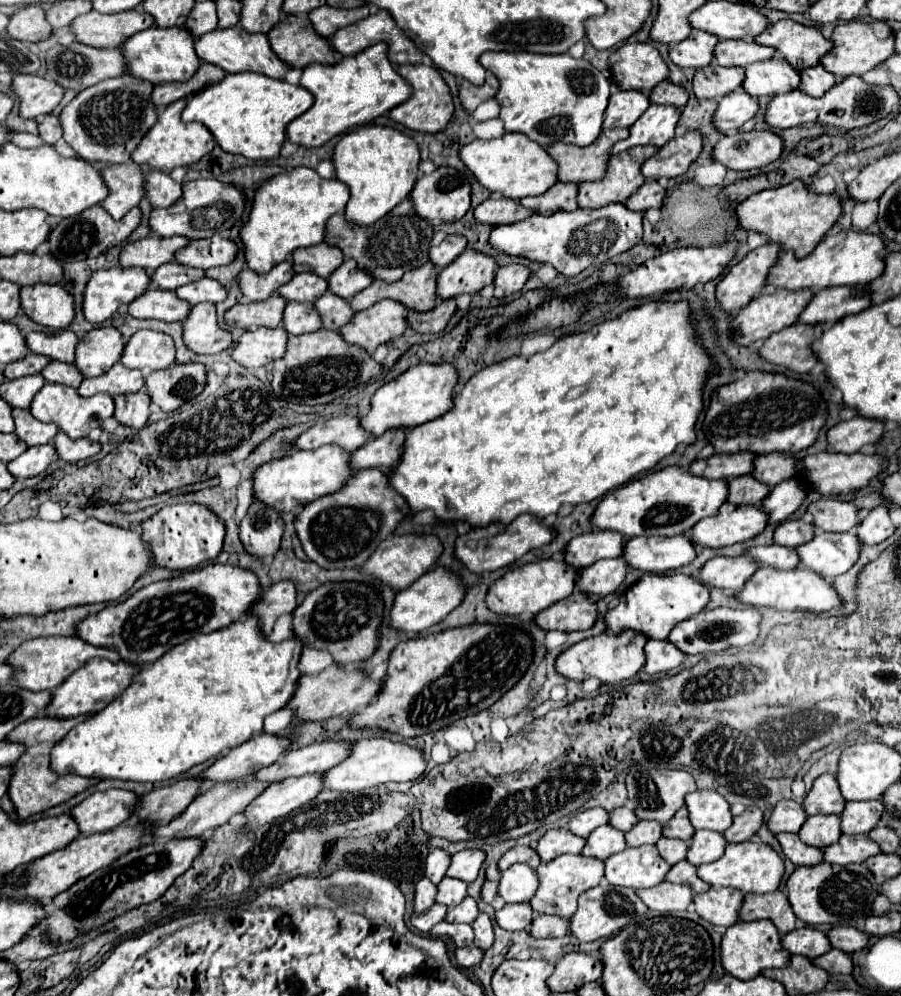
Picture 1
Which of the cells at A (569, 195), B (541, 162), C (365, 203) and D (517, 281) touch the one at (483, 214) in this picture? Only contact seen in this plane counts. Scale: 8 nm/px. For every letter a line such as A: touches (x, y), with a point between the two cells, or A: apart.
A: touches (525, 207)
B: touches (510, 198)
C: apart
D: apart

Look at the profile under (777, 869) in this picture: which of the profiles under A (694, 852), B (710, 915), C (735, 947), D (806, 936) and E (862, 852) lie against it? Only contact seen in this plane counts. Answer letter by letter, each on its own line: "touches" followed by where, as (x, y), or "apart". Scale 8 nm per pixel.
A: touches (713, 860)
B: touches (728, 887)
C: apart
D: apart
E: apart

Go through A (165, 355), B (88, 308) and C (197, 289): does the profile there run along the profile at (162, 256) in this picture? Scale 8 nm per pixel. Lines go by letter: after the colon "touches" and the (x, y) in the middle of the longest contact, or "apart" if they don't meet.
A: apart
B: touches (135, 266)
C: apart

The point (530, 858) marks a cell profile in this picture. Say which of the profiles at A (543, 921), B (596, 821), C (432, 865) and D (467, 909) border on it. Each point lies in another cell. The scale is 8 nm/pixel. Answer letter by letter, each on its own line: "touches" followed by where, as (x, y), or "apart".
A: apart
B: apart
C: apart
D: apart

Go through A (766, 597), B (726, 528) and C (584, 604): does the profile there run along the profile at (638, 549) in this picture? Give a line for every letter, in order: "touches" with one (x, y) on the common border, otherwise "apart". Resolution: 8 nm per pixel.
A: apart
B: touches (691, 541)
C: apart

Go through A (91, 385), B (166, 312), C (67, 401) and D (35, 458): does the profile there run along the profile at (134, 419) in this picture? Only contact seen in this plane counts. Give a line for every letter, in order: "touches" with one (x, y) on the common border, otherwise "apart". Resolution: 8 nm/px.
A: touches (128, 393)
B: apart
C: touches (113, 406)
D: apart

